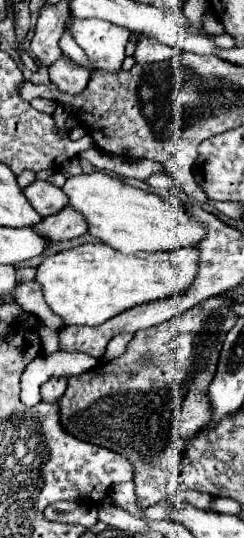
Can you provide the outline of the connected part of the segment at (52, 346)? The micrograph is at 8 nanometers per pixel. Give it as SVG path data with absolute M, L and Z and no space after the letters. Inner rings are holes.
M41 324L38 330L42 342L42 349L45 354L52 354L59 350L59 338L57 332L47 328L45 324Z

